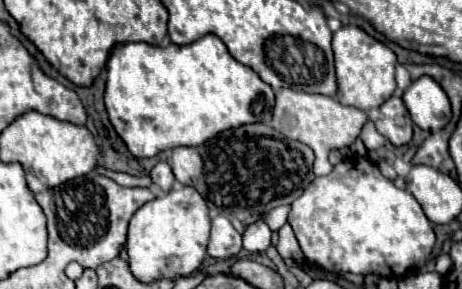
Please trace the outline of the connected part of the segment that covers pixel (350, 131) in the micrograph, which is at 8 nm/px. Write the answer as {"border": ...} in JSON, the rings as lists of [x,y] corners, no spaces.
{"border":[[[282,89],[276,93],[276,105],[274,105],[274,119],[272,127],[286,135],[288,139],[300,141],[308,147],[314,149],[316,153],[316,163],[314,163],[314,173],[318,177],[328,175],[332,171],[332,165],[328,161],[330,151],[350,147],[358,137],[368,121],[368,113],[356,109],[356,107],[346,107],[340,105],[334,97],[326,95],[310,95],[304,91],[292,91],[292,89]]]}

